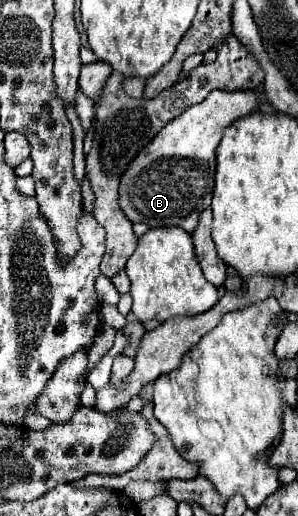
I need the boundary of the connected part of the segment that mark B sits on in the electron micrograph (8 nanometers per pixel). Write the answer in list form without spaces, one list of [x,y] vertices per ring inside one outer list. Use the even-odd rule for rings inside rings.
[[[212,90],[208,98],[196,106],[186,108],[178,118],[170,120],[150,142],[144,146],[132,162],[126,166],[120,188],[118,188],[118,202],[122,212],[130,222],[144,222],[150,228],[158,226],[180,226],[186,232],[194,232],[198,224],[198,216],[202,210],[206,210],[212,202],[212,188],[214,188],[214,172],[216,172],[216,156],[214,150],[222,138],[224,128],[238,120],[240,116],[246,116],[246,112],[254,112],[258,98],[252,92],[224,92],[224,90]]]

